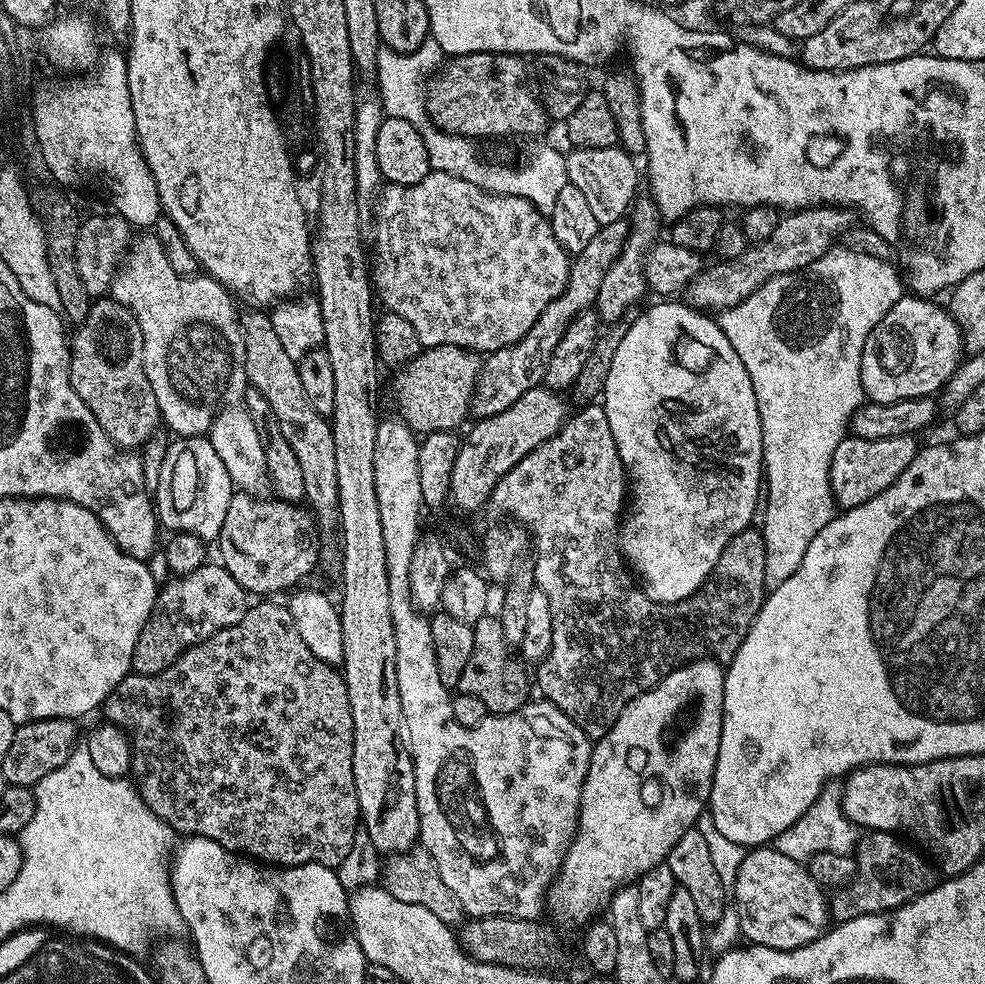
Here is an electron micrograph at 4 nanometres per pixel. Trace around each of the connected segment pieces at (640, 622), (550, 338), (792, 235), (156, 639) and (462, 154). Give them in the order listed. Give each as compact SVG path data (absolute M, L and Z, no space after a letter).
M593 402L583 405L579 409L580 413L569 415L568 419L564 421L564 427L560 429L558 434L554 434L554 438L550 438L546 442L542 442L542 446L538 446L534 450L530 450L530 454L526 454L526 458L522 458L522 462L518 462L512 467L505 476L496 483L496 489L492 491L492 499L490 501L491 507L496 507L500 514L507 514L512 518L519 518L526 525L531 539L534 541L534 548L536 544L536 556L534 555L533 574L536 575L536 586L541 588L546 594L546 598L550 598L550 618L552 619L552 625L554 626L554 634L552 635L552 645L548 651L548 656L545 660L541 660L538 665L538 671L540 671L540 688L544 691L543 699L549 704L553 704L558 710L562 710L562 714L566 714L573 722L578 725L581 730L588 735L588 739L595 742L601 740L605 734L614 726L616 719L620 717L620 712L625 706L627 706L635 696L640 696L644 692L649 692L656 683L662 678L666 678L674 670L678 670L683 664L688 664L691 660L703 660L705 658L713 658L721 662L731 662L736 656L736 651L742 646L742 642L746 638L746 634L750 630L750 626L754 622L754 618L758 614L758 610L764 604L764 597L766 595L766 585L764 579L766 578L766 546L764 545L764 534L759 527L749 526L743 528L738 534L734 534L734 538L730 538L730 542L726 546L726 550L722 550L722 554L718 558L718 562L714 566L714 570L710 570L708 577L702 582L702 586L698 590L694 590L694 594L690 594L690 598L685 600L679 600L673 604L659 604L654 602L644 592L643 587L638 586L637 581L634 579L633 573L630 571L625 559L620 555L620 545L618 543L618 533L620 530L620 522L622 519L622 509L626 504L626 477L624 475L624 463L620 461L620 455L618 454L618 446L614 442L614 434L610 434L610 422L606 418L606 410L603 403Z
M622 219L598 229L594 238L590 238L590 242L586 242L582 250L571 257L572 270L568 275L568 285L564 287L564 293L554 298L554 302L550 302L546 310L542 310L538 322L534 322L534 326L517 344L500 348L483 361L476 383L476 393L472 395L470 412L473 417L502 414L506 406L514 406L514 402L518 402L518 398L522 398L526 390L537 387L543 381L550 354L554 354L554 346L558 346L562 334L566 334L566 326L570 326L570 322L578 314L589 311L595 305L602 278L606 278L606 270L610 270L610 266L624 249L629 227L629 221Z
M813 206L810 208L798 208L781 215L778 226L774 226L774 231L770 233L770 238L766 238L762 243L749 246L738 258L715 262L710 268L705 267L696 277L688 283L686 289L686 300L691 307L705 314L719 314L726 308L733 308L756 292L763 284L770 282L770 278L800 272L810 266L810 262L816 262L822 258L822 254L831 252L836 240L845 235L854 224L854 216L847 208L839 206Z
M205 562L200 568L185 576L176 576L170 579L168 585L161 587L156 593L154 610L150 610L150 618L146 618L146 626L142 626L142 634L138 634L138 643L134 646L134 658L132 659L132 672L137 676L153 676L166 666L173 664L187 648L193 648L206 638L242 622L242 618L248 613L250 607L249 593L245 592L238 582L224 569L219 562Z
M428 130L424 132L424 141L426 142L428 157L435 171L454 174L466 182L474 182L474 186L478 186L483 192L493 192L495 196L521 196L542 210L551 210L554 202L558 202L558 193L569 183L565 153L563 151L560 153L556 148L540 148L525 164L511 168L508 164L484 164L479 150L476 149L477 141L467 136L455 136L449 132Z

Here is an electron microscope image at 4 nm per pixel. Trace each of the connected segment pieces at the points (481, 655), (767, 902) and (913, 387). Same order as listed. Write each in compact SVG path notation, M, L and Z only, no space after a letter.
M487 614L477 621L472 633L474 650L462 669L459 691L474 694L474 698L479 698L486 705L488 713L493 716L505 716L518 710L523 704L529 703L527 672L529 669L525 661L518 658L517 653L506 642L506 634L502 634L500 619L495 615Z
M756 846L746 852L730 892L743 939L748 944L794 950L814 942L829 927L830 904L825 889L814 882L801 861L778 854L775 846Z
M905 294L894 308L870 330L866 346L862 350L862 386L864 395L871 403L889 404L906 398L932 396L943 389L962 361L962 337L951 311L947 307L939 308L937 301L915 294Z

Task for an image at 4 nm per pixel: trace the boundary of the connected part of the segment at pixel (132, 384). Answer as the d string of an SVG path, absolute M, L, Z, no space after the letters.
M96 298L89 303L88 313L81 324L75 325L70 336L68 353L68 377L72 383L74 394L90 406L90 410L98 418L98 426L104 433L125 450L140 450L145 442L155 435L161 427L158 398L154 398L154 390L150 390L150 382L146 378L146 370L142 366L142 334L134 314L118 301L111 298Z

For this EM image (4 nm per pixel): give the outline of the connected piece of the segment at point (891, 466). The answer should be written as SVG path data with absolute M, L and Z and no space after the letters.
M849 435L834 450L834 458L830 462L830 490L836 499L837 509L853 508L870 502L886 486L890 486L914 462L918 451L916 436L895 436L894 438L878 438L867 440Z

